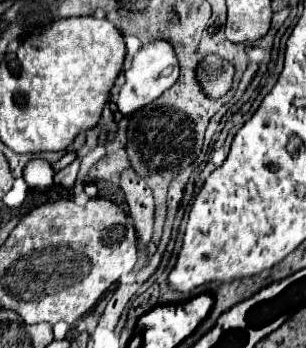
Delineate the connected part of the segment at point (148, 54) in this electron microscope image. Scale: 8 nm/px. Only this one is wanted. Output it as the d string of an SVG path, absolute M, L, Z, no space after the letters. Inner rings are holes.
M151 41L147 45L143 45L131 59L129 69L123 71L123 83L119 87L119 95L117 95L117 109L121 115L131 115L137 109L141 109L143 105L151 103L153 99L157 99L157 95L161 95L163 91L167 91L179 75L179 67L177 67L177 59L173 55L173 47L167 41Z

